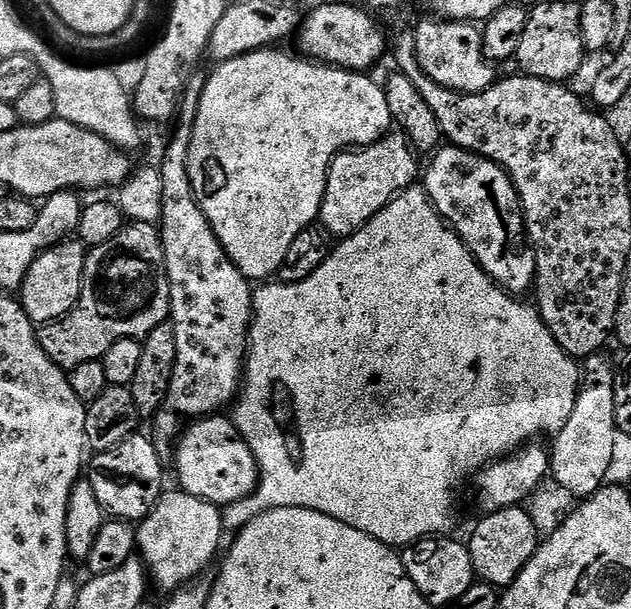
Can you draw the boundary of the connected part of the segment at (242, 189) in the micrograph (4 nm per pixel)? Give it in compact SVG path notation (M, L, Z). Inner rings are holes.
M269 47L256 49L252 53L244 53L241 57L232 57L228 61L219 62L209 75L209 82L202 92L198 107L196 125L193 127L193 138L190 139L188 173L192 189L196 193L196 201L202 207L214 235L222 243L226 255L236 264L238 271L247 277L249 282L264 283L275 278L282 267L282 259L286 259L286 251L290 251L290 243L303 229L309 228L319 218L322 199L326 191L326 179L330 163L345 149L362 145L373 145L393 128L392 111L386 99L384 89L376 86L364 71L337 69L334 65L326 65L303 56L291 57L283 53L283 48Z

